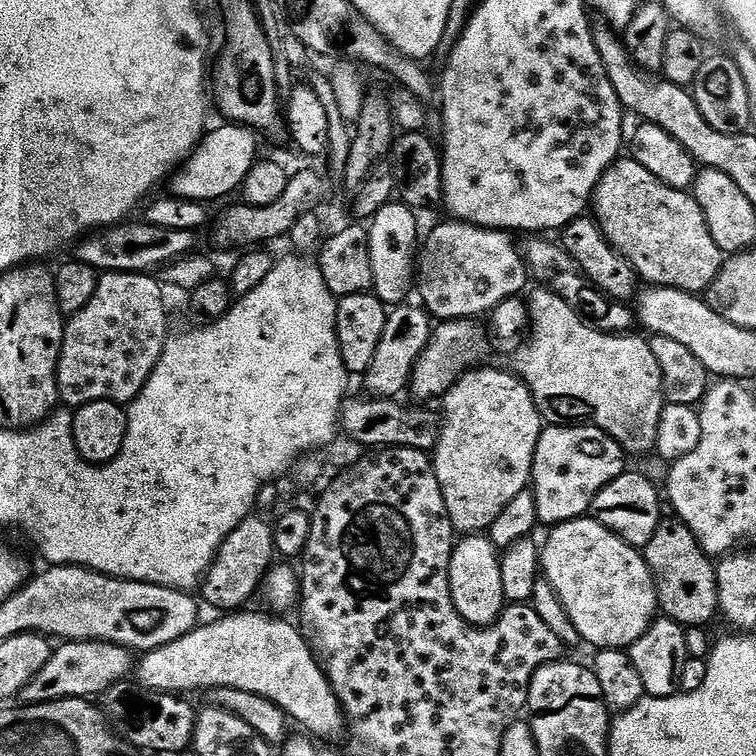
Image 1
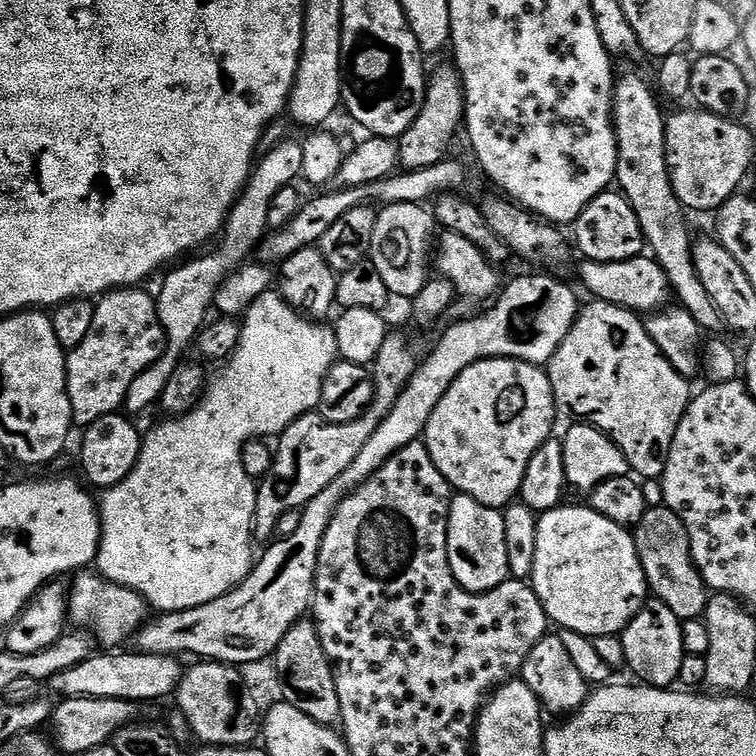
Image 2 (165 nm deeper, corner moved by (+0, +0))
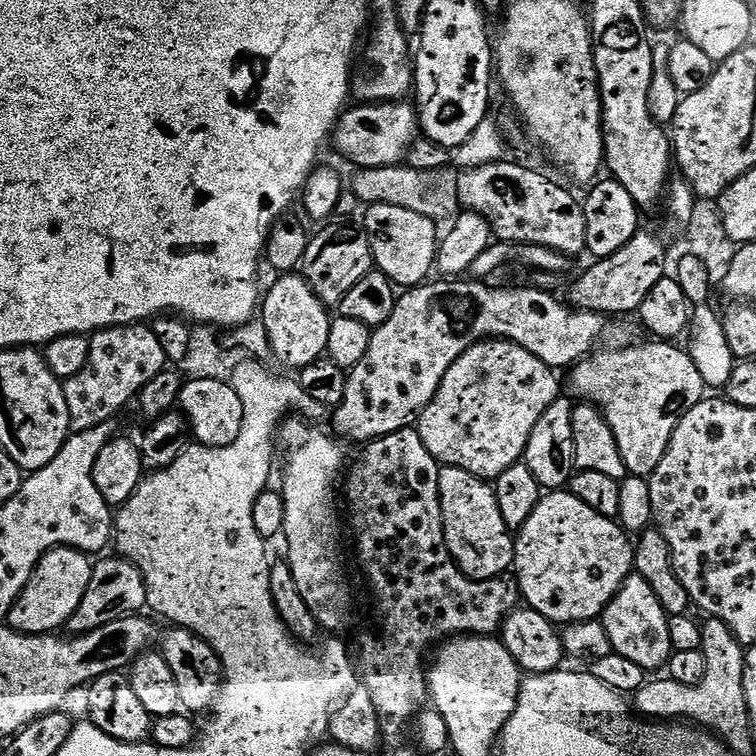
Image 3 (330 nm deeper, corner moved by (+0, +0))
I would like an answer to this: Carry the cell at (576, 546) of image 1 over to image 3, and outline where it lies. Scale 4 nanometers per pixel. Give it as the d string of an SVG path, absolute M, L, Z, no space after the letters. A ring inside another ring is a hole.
M552 490L541 495L534 514L530 514L515 537L514 580L523 603L538 610L538 614L557 626L600 620L620 587L633 575L634 544L628 539L629 533L613 517L598 514L598 510L590 510L590 506L572 495L571 491Z

